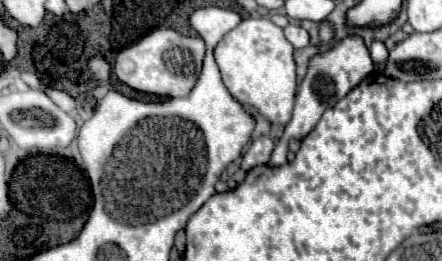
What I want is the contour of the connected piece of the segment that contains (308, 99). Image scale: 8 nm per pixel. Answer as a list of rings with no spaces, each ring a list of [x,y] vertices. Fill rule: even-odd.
[[[346,37],[344,41],[336,43],[336,47],[332,51],[322,53],[322,55],[314,55],[310,59],[308,73],[306,73],[306,77],[304,77],[304,81],[298,89],[292,121],[286,125],[286,131],[284,131],[282,139],[274,147],[272,157],[270,157],[270,165],[274,165],[274,167],[284,165],[286,163],[286,153],[288,153],[288,141],[306,137],[314,129],[314,125],[318,123],[322,113],[326,109],[334,107],[334,103],[338,103],[338,99],[342,99],[348,91],[352,91],[372,71],[374,71],[374,65],[372,65],[370,53],[368,53],[368,49],[366,49],[366,45],[360,37]]]

